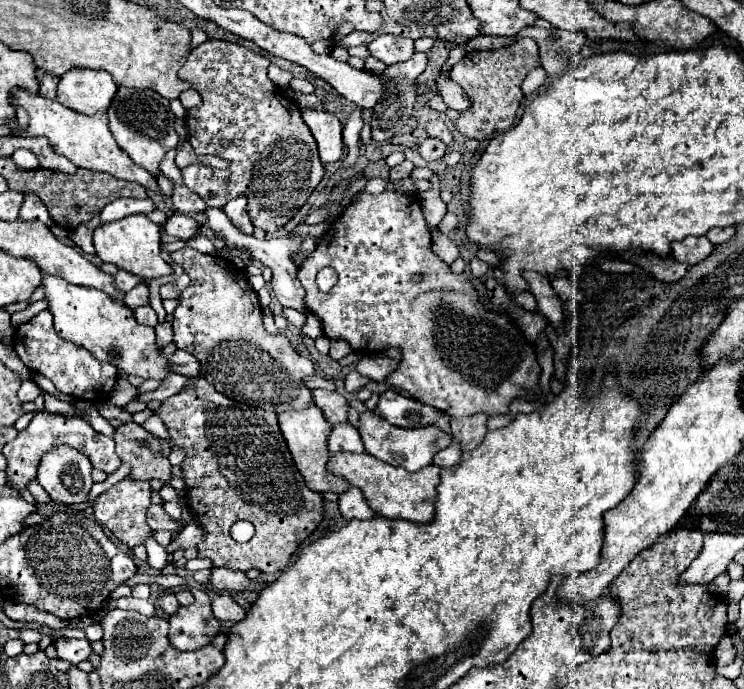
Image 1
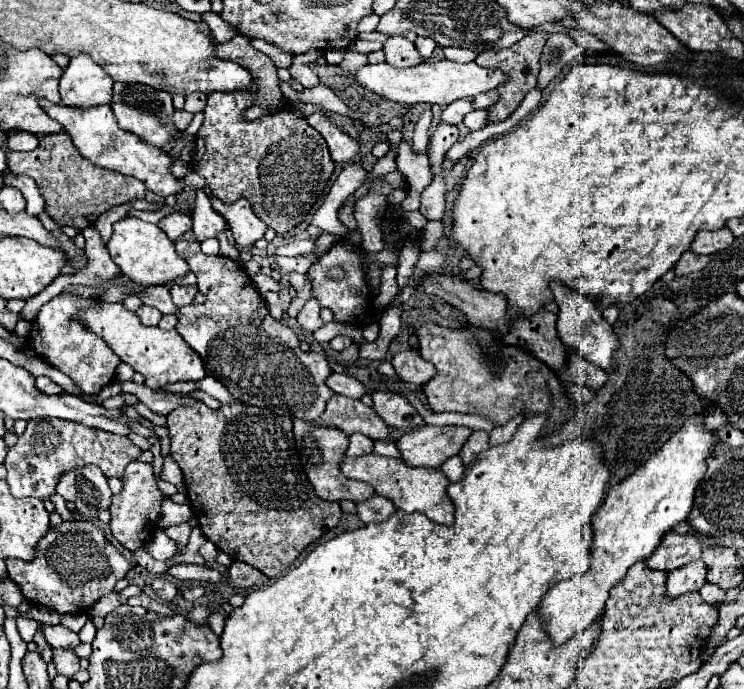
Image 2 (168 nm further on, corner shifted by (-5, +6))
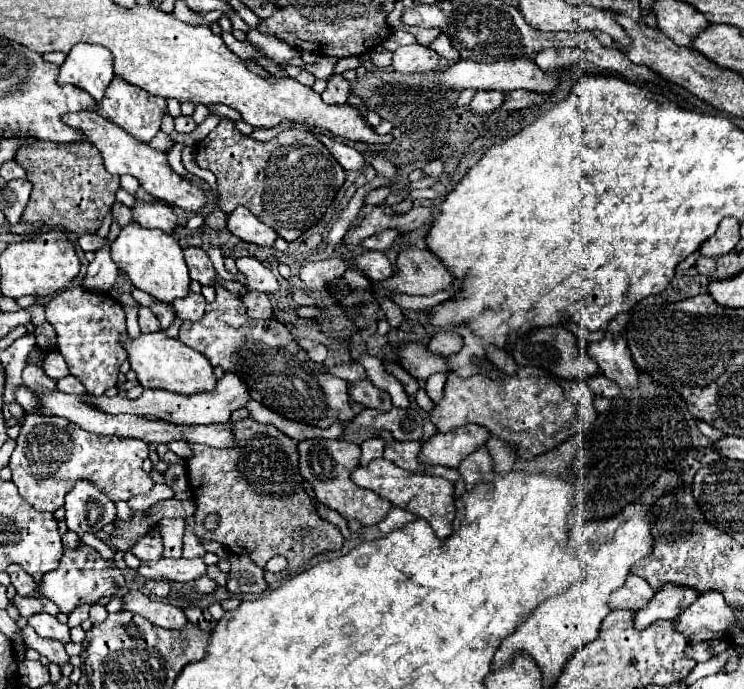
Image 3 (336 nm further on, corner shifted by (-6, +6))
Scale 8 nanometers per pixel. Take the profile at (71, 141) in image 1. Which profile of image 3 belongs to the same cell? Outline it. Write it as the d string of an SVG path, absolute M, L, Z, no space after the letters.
M80 110L80 112L72 112L72 114L64 114L62 122L72 126L72 128L78 128L86 136L86 140L98 148L98 152L102 154L104 166L106 166L106 170L110 174L118 174L118 176L130 174L130 176L138 178L140 186L150 196L160 198L160 200L168 202L170 206L178 206L178 208L188 210L188 212L198 212L202 206L206 206L208 198L206 198L204 190L194 186L190 180L178 176L170 168L168 158L166 158L164 152L152 148L146 142L140 142L138 138L134 138L132 134L128 134L120 126L116 126L110 118L106 118L106 116L102 116L102 114L94 112L94 110Z

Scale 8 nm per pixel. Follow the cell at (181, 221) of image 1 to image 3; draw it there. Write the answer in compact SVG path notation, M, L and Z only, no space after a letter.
M136 202L132 208L132 220L144 228L158 228L170 234L178 228L178 216L172 208L156 202Z

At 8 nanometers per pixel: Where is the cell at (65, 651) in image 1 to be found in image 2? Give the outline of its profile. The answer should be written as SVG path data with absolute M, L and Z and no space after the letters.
M41 624L41 630L43 630L43 636L45 640L49 642L51 648L67 648L67 650L73 650L77 644L81 644L79 636L71 630L67 630L65 626L47 626L47 624Z

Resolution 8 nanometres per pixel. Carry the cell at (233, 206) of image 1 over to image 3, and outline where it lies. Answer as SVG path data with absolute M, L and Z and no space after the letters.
M238 206L230 216L228 216L228 230L238 236L244 242L252 242L258 246L272 246L278 234L262 224L246 206Z

